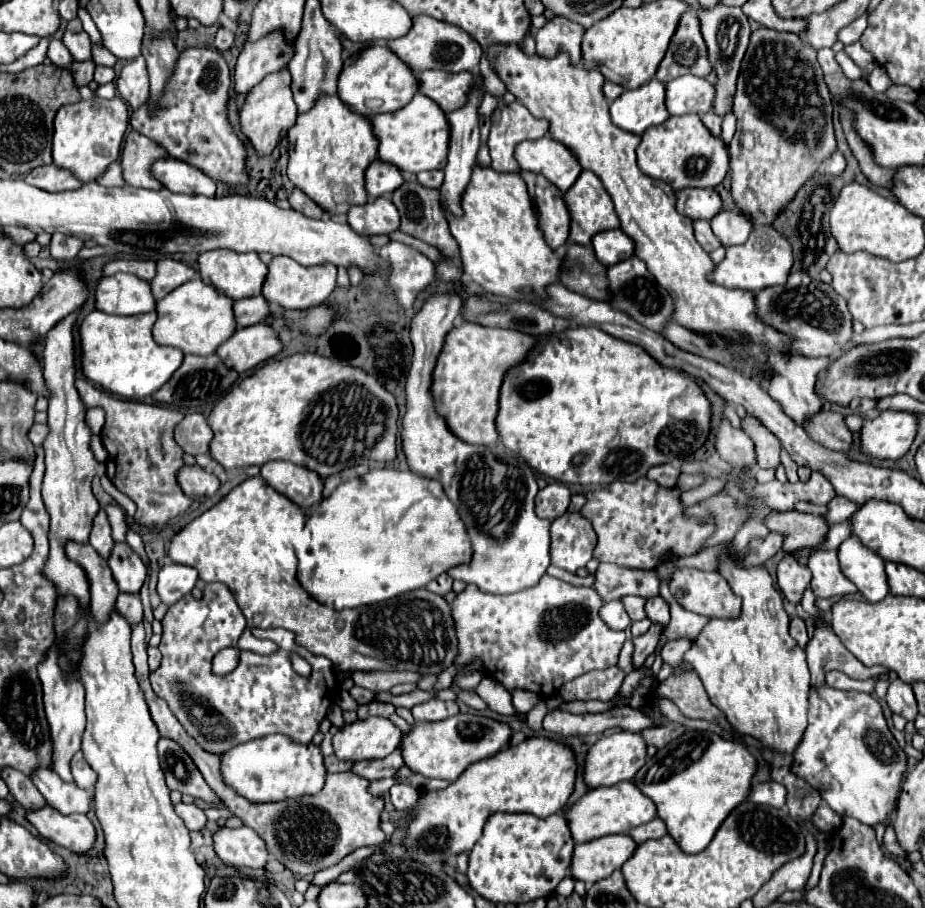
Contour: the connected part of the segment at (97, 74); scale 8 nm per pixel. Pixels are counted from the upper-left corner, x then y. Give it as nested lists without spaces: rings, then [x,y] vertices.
[[[96,65],[94,72],[94,81],[99,85],[104,85],[112,82],[115,78],[115,71],[112,67]]]

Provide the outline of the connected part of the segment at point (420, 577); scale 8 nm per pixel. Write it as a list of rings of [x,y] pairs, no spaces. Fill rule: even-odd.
[[[371,469],[363,477],[353,477],[337,485],[307,517],[305,529],[311,535],[309,555],[297,553],[297,579],[309,595],[337,611],[381,603],[403,595],[405,591],[421,589],[449,567],[467,563],[471,557],[465,525],[461,523],[455,505],[445,497],[441,483],[413,471]]]

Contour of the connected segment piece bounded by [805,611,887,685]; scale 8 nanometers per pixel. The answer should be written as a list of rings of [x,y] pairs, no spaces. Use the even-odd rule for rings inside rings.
[[[819,613],[819,619],[815,621],[815,635],[809,641],[807,649],[807,663],[811,671],[811,683],[821,685],[825,683],[825,673],[831,669],[843,671],[845,675],[851,675],[855,679],[869,679],[879,673],[887,673],[883,667],[865,667],[861,665],[837,639],[831,625],[825,619],[825,613]]]

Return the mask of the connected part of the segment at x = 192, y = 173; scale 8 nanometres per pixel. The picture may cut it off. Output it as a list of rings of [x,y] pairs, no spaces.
[[[173,157],[159,159],[159,163],[151,167],[151,175],[161,181],[163,187],[173,187],[175,193],[215,195],[215,181],[209,175]]]

